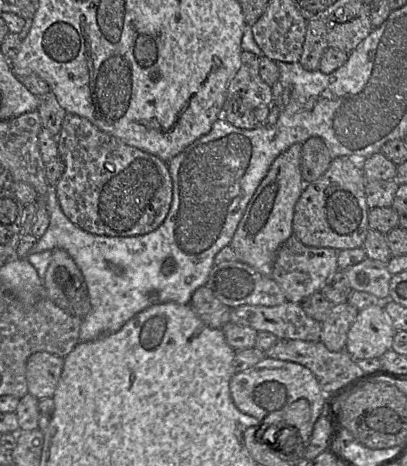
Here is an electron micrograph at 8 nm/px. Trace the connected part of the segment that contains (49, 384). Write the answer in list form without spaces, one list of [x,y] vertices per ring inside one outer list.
[[[39,351],[30,355],[26,362],[28,392],[38,399],[51,398],[63,371],[64,358]]]

